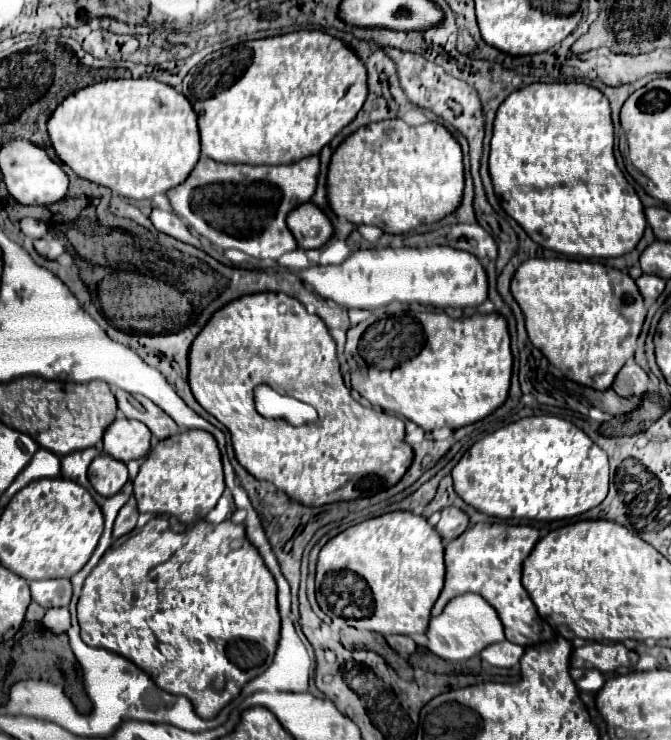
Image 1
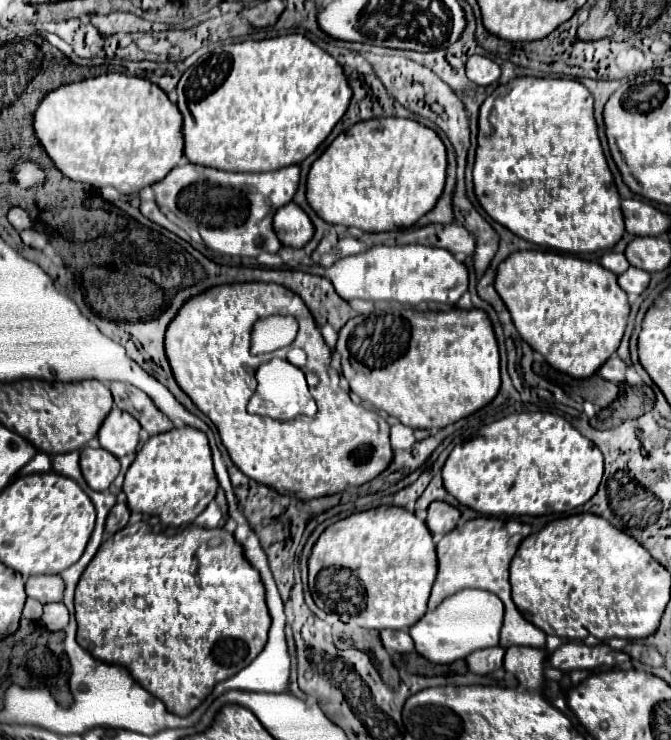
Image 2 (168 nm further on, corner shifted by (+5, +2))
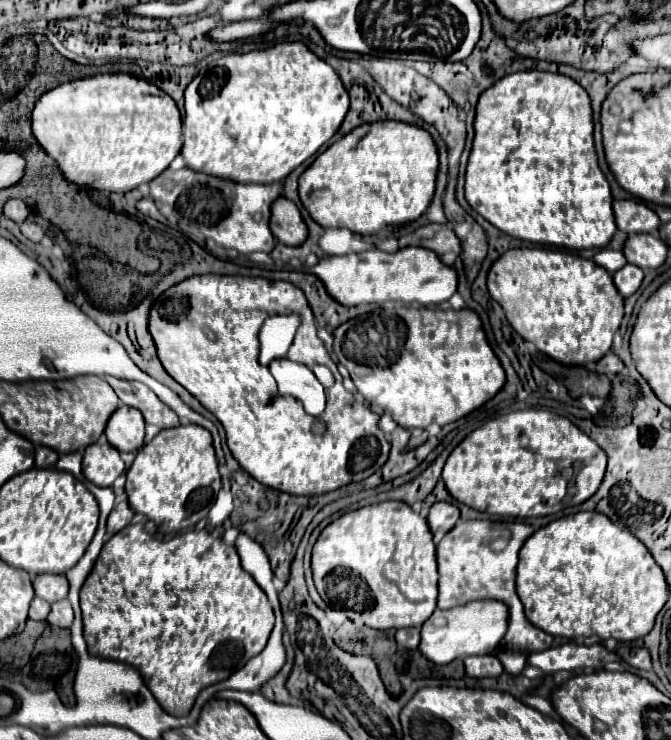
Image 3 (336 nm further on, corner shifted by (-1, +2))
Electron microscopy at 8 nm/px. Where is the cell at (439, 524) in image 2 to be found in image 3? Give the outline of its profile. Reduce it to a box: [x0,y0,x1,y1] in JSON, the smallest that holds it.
[427,502,459,542]

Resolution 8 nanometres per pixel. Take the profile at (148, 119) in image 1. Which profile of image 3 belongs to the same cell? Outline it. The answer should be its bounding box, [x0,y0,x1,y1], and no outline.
[31,74,181,192]

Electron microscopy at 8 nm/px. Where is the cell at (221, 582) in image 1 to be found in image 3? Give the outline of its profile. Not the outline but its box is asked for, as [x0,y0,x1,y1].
[81,524,275,716]

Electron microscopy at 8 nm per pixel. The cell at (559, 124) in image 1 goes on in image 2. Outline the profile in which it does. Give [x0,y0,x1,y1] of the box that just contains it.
[473,78,625,254]

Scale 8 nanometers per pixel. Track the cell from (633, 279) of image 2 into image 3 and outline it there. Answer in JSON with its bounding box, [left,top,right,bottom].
[613,264,643,298]

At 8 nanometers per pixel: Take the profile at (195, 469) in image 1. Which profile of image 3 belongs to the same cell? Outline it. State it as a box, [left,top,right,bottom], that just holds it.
[125,426,221,534]

